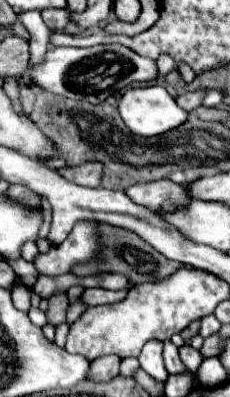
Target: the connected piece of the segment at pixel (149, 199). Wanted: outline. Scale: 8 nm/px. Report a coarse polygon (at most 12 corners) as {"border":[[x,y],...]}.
{"border":[[171,180],[133,184],[125,194],[149,210],[165,200],[187,202],[183,184]]}

